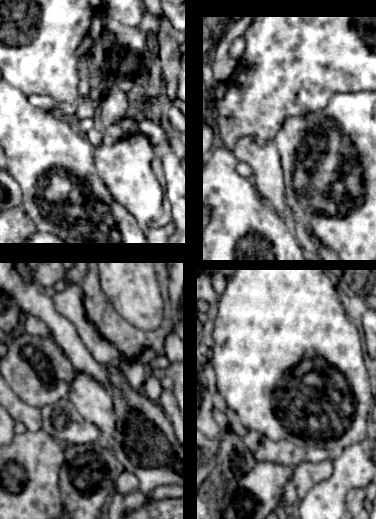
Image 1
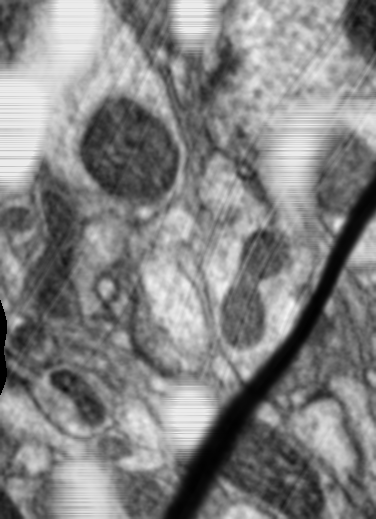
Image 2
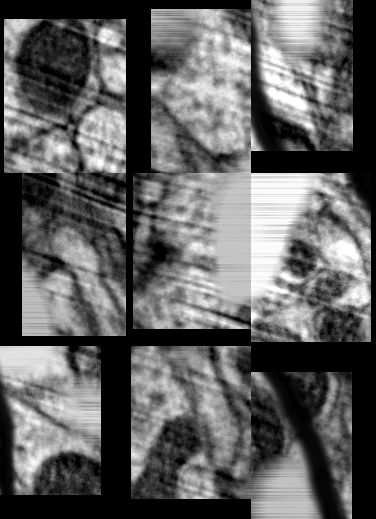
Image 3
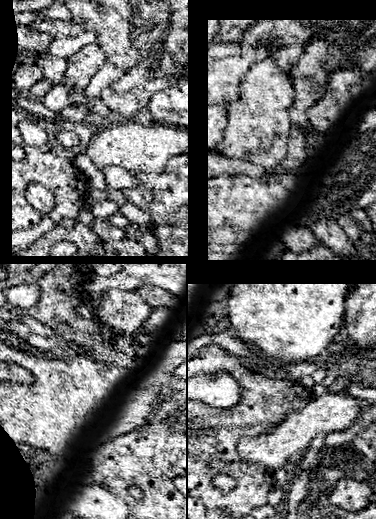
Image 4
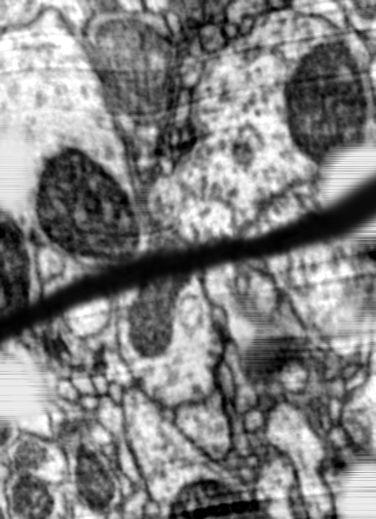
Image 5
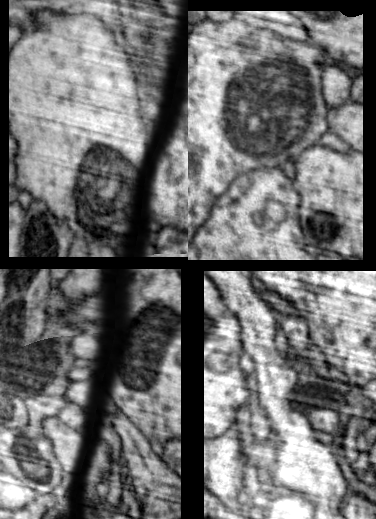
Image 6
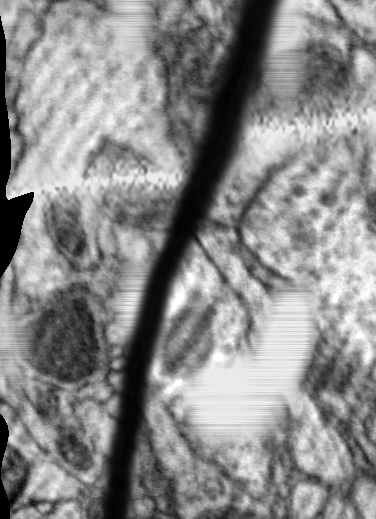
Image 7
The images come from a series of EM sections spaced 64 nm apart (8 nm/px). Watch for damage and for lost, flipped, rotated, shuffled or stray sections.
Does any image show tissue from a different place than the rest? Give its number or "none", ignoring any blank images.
4

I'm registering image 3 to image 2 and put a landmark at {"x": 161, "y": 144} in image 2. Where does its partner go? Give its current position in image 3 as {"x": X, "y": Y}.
{"x": 309, "y": 377}

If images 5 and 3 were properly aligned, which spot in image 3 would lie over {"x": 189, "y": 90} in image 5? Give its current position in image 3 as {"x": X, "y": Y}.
{"x": 149, "y": 207}

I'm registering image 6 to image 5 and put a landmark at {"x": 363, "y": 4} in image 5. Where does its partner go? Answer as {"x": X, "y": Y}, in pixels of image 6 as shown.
{"x": 324, "y": 17}

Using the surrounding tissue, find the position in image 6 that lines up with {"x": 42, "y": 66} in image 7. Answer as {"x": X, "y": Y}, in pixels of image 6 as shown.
{"x": 21, "y": 65}

